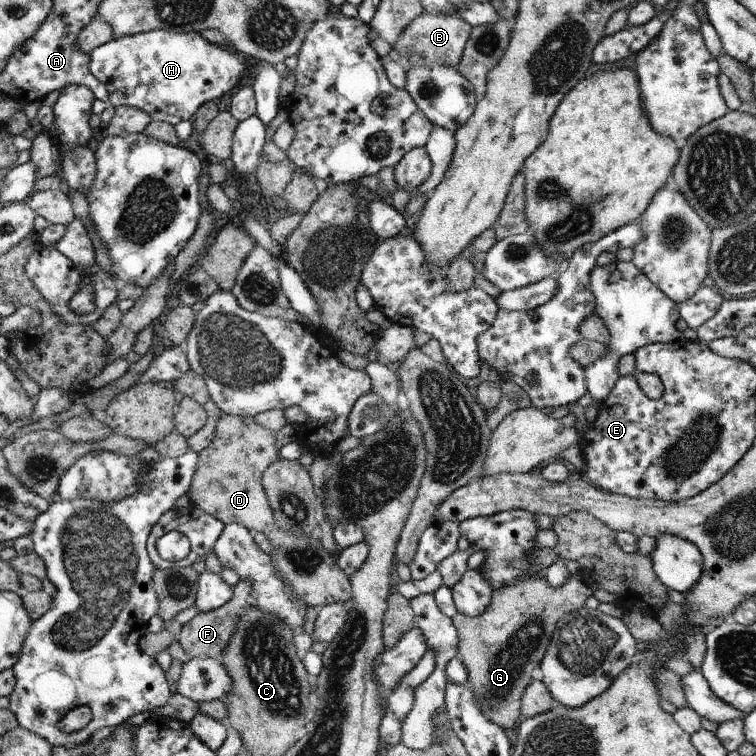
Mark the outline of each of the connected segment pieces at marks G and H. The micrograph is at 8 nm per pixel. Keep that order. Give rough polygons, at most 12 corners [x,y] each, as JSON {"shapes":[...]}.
{"shapes":[[[578,575],[493,592],[456,613],[482,714],[508,730],[558,620],[593,591]],[[200,33],[113,38],[89,69],[114,108],[190,121],[250,72]]]}

